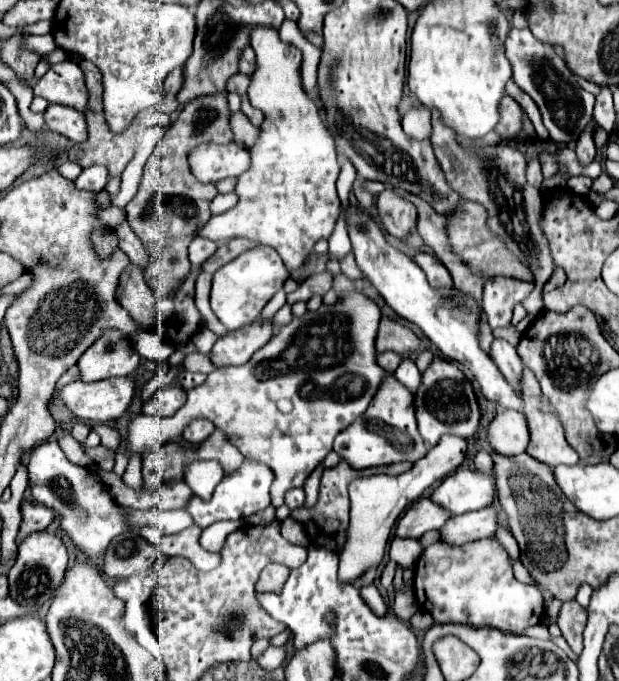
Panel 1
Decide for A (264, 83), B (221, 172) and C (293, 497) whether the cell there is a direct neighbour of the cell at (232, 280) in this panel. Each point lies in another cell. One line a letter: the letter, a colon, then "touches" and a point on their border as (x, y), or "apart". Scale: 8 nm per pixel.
A: touches (278, 254)
B: apart
C: apart

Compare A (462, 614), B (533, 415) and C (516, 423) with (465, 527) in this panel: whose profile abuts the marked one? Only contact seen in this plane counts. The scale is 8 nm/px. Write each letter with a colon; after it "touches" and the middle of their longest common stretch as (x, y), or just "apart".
A: touches (464, 543)
B: apart
C: apart

